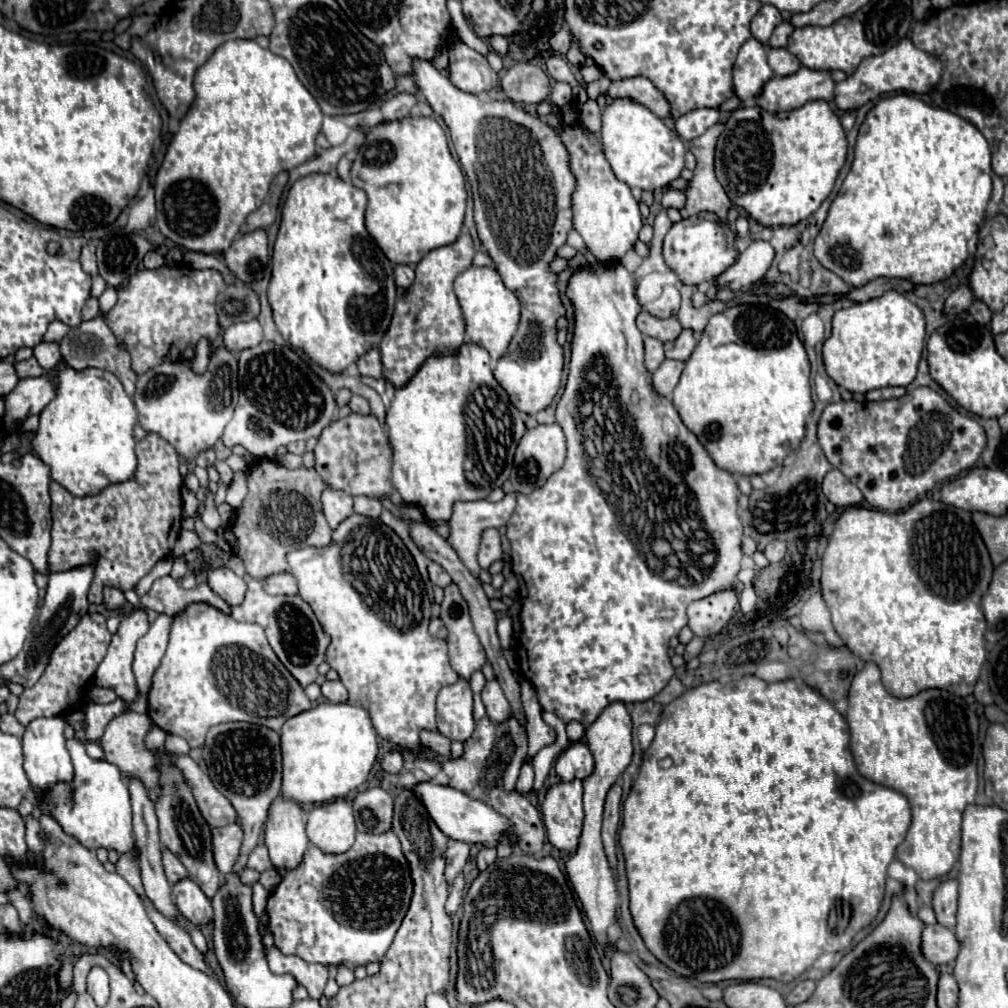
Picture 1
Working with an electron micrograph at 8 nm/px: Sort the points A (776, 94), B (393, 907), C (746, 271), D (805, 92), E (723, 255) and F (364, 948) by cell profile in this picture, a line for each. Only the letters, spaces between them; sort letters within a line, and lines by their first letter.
A D
B F
C
E

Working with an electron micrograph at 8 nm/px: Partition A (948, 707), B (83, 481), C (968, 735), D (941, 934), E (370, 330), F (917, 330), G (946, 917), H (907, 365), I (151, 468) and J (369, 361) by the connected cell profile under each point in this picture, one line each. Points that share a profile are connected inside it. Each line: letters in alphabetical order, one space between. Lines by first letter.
A C
B
D
E
F H
G
I
J

